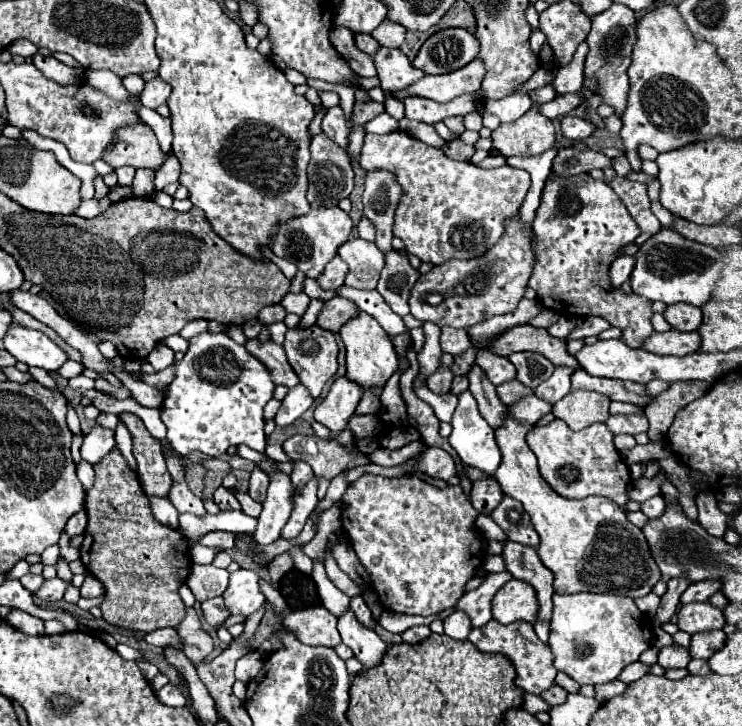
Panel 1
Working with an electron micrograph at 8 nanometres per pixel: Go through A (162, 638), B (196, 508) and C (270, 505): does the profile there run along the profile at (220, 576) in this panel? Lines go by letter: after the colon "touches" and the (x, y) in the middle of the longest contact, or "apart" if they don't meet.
A: apart
B: apart
C: apart

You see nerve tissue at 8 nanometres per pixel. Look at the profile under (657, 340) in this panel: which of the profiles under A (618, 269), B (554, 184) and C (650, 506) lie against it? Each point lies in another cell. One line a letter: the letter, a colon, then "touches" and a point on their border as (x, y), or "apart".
A: apart
B: touches (646, 337)
C: apart

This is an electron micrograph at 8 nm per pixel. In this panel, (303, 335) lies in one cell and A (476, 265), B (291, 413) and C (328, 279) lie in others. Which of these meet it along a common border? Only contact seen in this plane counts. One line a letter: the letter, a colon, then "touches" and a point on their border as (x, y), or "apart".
A: apart
B: touches (307, 388)
C: apart

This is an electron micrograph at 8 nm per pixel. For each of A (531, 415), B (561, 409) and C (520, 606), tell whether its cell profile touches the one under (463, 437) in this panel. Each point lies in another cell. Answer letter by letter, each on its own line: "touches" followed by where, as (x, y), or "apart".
A: apart
B: apart
C: apart

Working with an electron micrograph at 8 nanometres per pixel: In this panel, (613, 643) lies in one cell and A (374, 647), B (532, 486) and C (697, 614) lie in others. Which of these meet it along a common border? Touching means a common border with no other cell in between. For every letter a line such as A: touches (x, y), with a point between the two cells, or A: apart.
A: apart
B: touches (595, 592)
C: apart

